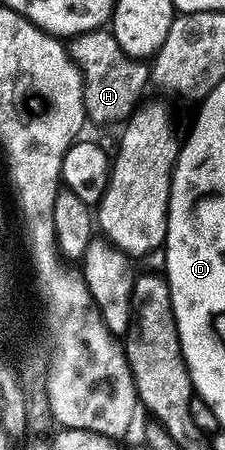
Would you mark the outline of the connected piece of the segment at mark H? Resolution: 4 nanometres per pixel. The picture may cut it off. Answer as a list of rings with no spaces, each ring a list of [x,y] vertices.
[[[106,28],[79,33],[70,38],[66,46],[71,60],[79,66],[79,72],[83,75],[83,102],[87,121],[100,121],[103,127],[126,122],[144,100],[143,88],[149,85],[148,66],[129,59],[127,52],[117,43],[115,34]]]

